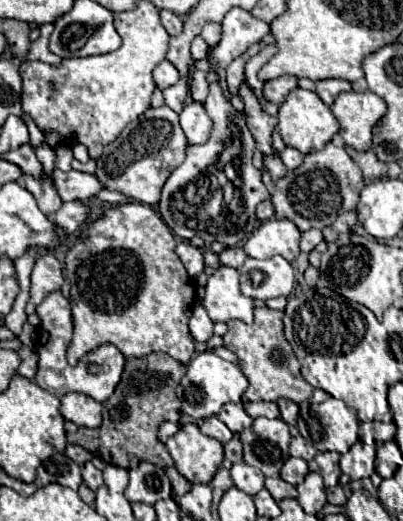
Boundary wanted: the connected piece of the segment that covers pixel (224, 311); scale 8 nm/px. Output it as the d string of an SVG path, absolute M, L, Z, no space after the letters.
M222 265L206 283L202 305L206 307L212 321L242 319L252 323L252 299L240 291L240 273L234 267Z

